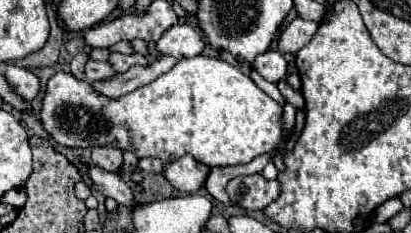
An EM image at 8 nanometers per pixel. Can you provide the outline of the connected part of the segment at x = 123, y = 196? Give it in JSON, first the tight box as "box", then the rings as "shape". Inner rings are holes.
{"box":[88,165,132,205],"shape":[[[88,165],[88,177],[92,179],[92,189],[100,191],[104,197],[112,197],[122,205],[132,203],[132,191],[130,187],[120,179],[120,175],[104,171],[96,165]]]}

